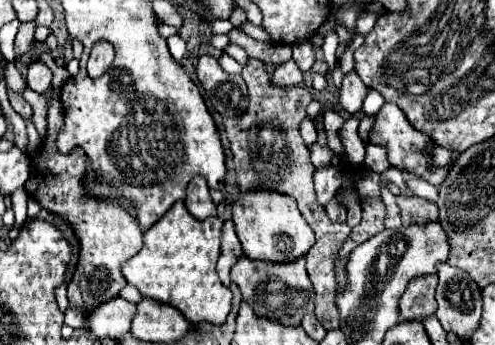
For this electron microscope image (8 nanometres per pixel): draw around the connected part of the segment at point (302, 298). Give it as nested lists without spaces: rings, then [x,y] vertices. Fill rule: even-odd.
[[[239,257],[239,261],[231,267],[231,281],[241,289],[243,301],[247,301],[257,315],[269,317],[275,321],[281,321],[283,325],[299,325],[301,317],[305,313],[315,311],[315,303],[311,301],[311,295],[315,297],[315,289],[307,277],[305,269],[305,257],[299,257],[299,261],[287,261],[287,263],[271,263],[271,261],[251,261],[249,257]]]

